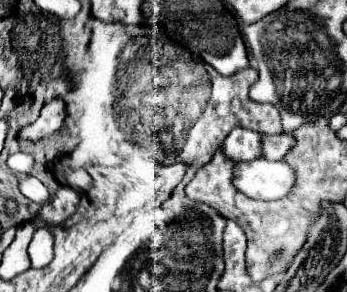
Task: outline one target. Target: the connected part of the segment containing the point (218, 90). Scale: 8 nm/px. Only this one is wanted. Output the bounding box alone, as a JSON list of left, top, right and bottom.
[205,63,281,137]

